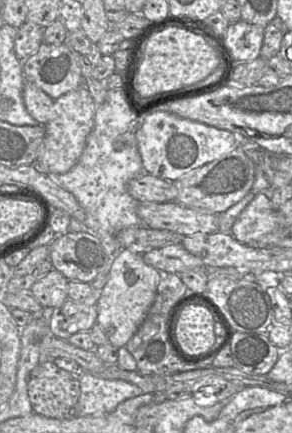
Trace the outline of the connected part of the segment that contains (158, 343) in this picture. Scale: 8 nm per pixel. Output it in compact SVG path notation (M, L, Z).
M160 272L155 300L144 321L125 345L140 372L164 373L164 368L170 364L193 364L182 353L177 342L176 317L183 303L199 291L191 291L177 273Z

